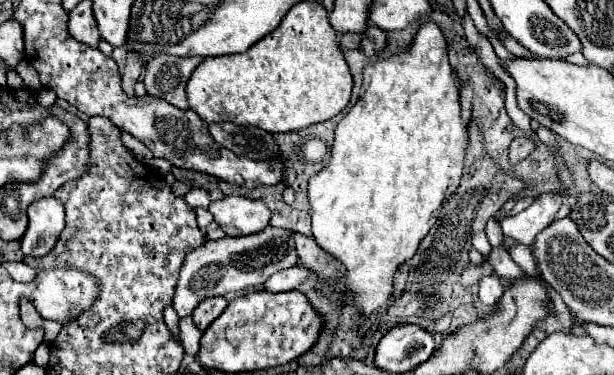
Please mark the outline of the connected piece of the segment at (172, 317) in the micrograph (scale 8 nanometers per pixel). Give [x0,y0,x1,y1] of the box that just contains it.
[164,306,180,340]

